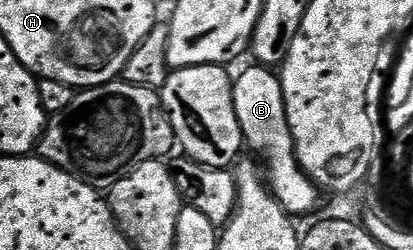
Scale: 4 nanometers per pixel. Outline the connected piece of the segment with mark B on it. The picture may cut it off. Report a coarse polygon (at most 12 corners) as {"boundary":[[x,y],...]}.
{"boundary":[[251,64],[233,108],[268,189],[293,216],[321,192],[296,160],[280,75]]}

